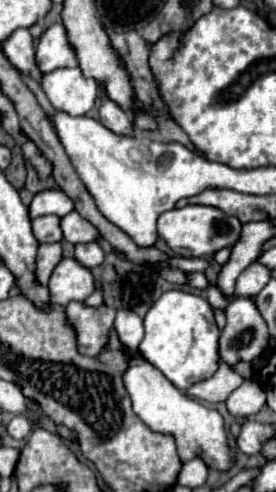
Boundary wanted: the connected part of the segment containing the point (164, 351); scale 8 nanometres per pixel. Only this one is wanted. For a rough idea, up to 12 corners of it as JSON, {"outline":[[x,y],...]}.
{"outline":[[165,291],[139,353],[177,389],[217,371],[205,297]]}

